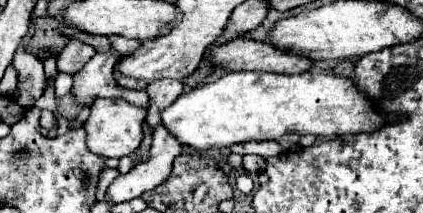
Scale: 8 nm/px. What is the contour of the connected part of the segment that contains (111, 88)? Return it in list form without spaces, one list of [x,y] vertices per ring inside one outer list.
[[[111,36],[111,50],[109,52],[101,52],[101,54],[95,54],[75,76],[73,76],[73,88],[71,88],[71,94],[75,96],[75,102],[81,104],[81,106],[91,106],[97,98],[123,98],[135,106],[143,106],[145,110],[149,108],[150,99],[145,91],[129,90],[117,86],[117,82],[113,80],[113,66],[117,64],[119,56],[123,54],[131,54],[135,48],[141,46],[139,40],[129,40],[129,38],[123,38],[123,36]]]

